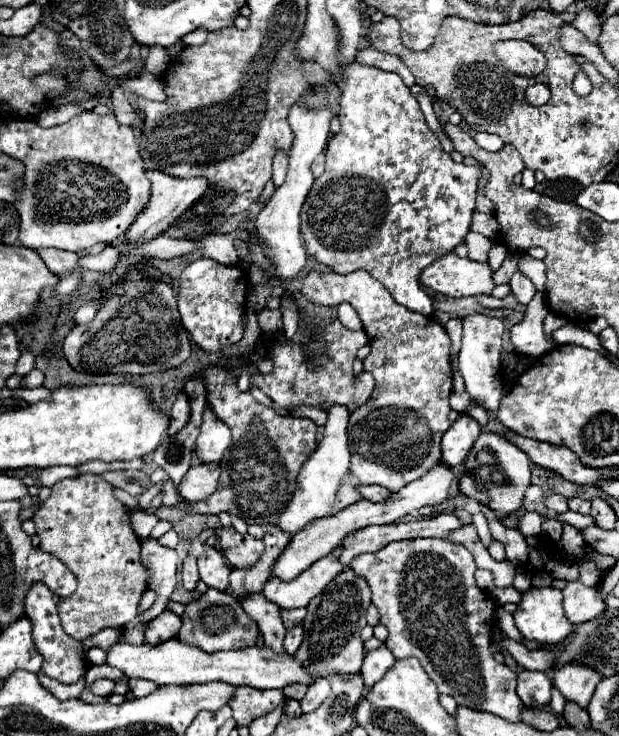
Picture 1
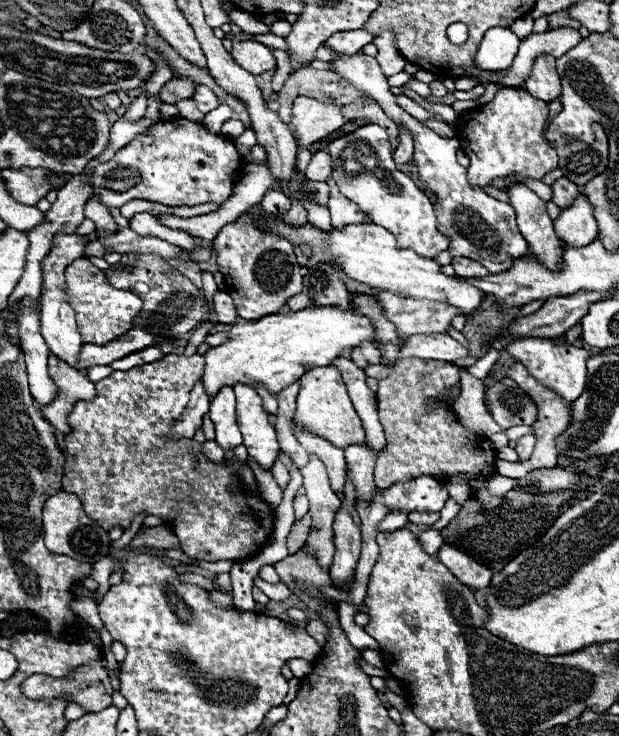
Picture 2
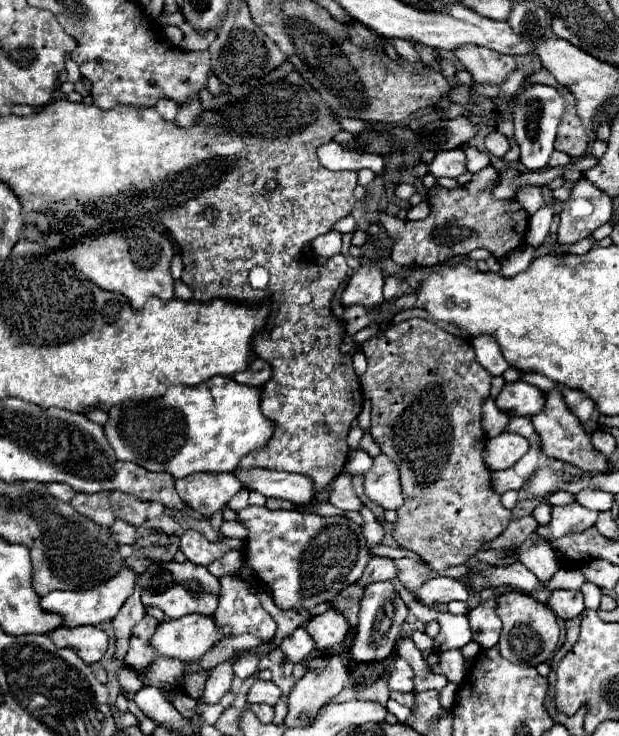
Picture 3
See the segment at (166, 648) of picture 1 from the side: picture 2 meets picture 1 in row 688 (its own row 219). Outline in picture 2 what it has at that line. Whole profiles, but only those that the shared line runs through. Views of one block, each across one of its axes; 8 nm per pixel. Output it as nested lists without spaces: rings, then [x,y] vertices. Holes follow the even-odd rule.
[[[264,216],[258,218],[260,224],[268,224],[270,232],[284,236],[290,240],[296,248],[302,244],[308,244],[314,250],[314,256],[310,258],[310,266],[326,260],[338,260],[342,270],[352,276],[354,280],[360,280],[376,290],[390,290],[396,294],[406,294],[412,298],[426,298],[426,300],[436,300],[450,304],[464,312],[466,316],[476,312],[480,304],[486,300],[486,294],[478,290],[472,284],[466,284],[454,276],[446,276],[442,272],[442,266],[434,258],[424,258],[418,256],[414,250],[398,250],[394,244],[394,236],[376,226],[376,224],[350,224],[344,230],[332,230],[328,236],[320,232],[318,228],[304,224],[302,228],[292,228],[288,226],[282,218],[278,220],[266,220]]]

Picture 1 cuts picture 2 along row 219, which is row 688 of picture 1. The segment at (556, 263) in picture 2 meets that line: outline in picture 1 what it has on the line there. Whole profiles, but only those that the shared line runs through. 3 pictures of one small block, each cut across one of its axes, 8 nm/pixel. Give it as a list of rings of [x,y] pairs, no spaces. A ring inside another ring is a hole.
[[[522,670],[518,672],[518,696],[524,706],[530,708],[544,708],[550,702],[550,688],[552,680],[544,672]]]

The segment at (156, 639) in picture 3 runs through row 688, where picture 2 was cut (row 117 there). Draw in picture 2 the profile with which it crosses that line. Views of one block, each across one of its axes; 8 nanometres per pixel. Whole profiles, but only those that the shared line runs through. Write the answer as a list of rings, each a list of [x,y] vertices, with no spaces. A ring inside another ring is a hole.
[[[192,98],[180,100],[176,106],[178,106],[178,110],[180,110],[180,116],[184,116],[186,120],[196,120],[196,122],[200,122],[200,120],[204,118],[204,114],[196,108],[196,104],[194,104]]]

